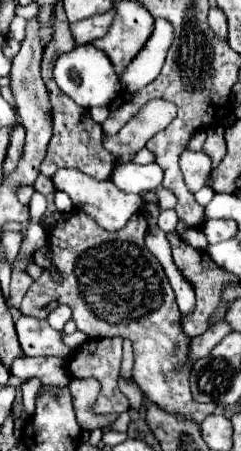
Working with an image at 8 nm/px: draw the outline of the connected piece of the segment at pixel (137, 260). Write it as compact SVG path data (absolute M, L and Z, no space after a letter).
M71 211L63 213L59 219L57 227L51 231L51 253L53 253L53 263L57 269L63 273L63 283L51 283L49 273L45 271L33 285L29 287L21 311L23 315L33 315L43 319L43 309L51 311L57 305L69 305L73 309L73 319L77 327L87 333L89 337L93 335L121 335L129 337L133 341L133 351L135 351L135 365L133 365L133 379L145 393L149 401L153 401L157 407L161 407L167 413L187 417L195 423L201 423L207 415L215 413L217 405L215 403L197 403L191 397L189 391L189 373L191 373L191 357L189 357L189 343L191 337L183 335L181 329L181 315L175 303L175 293L167 281L167 275L161 267L161 263L151 255L151 251L145 247L145 233L149 225L143 213L135 213L131 221L117 233L107 233L97 223L91 221L83 211Z

